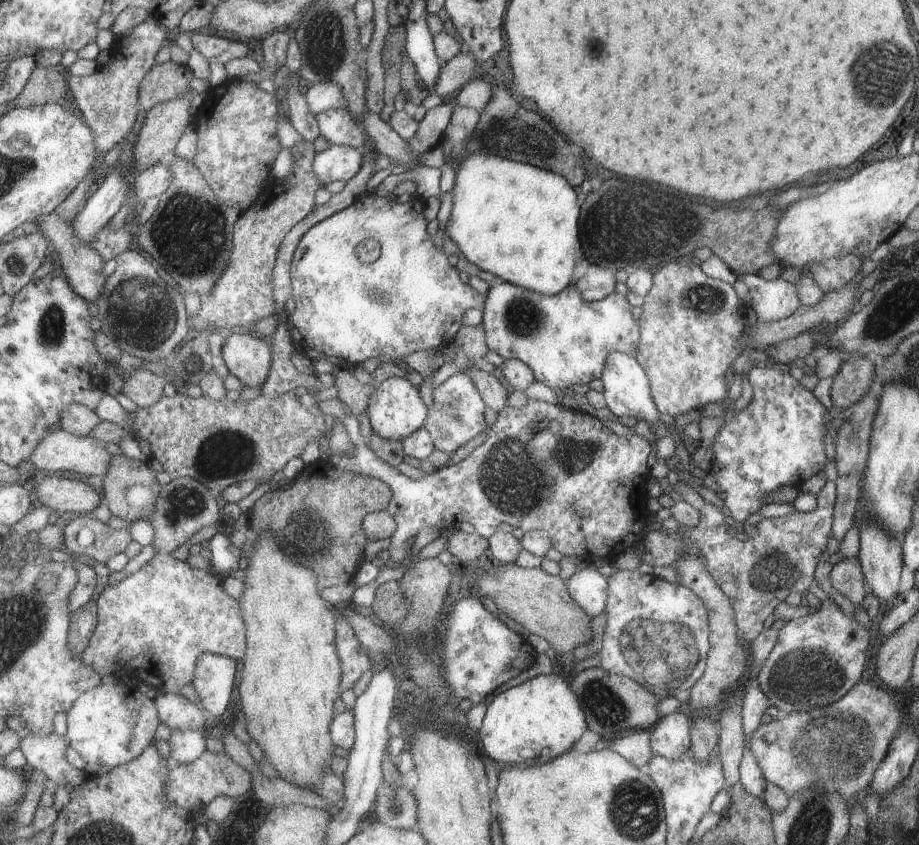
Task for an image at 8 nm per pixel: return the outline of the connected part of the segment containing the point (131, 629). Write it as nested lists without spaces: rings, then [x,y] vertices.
[[[155,554],[139,572],[115,582],[113,586],[107,586],[97,600],[97,616],[99,626],[91,646],[83,654],[83,660],[95,666],[105,680],[111,680],[117,662],[125,660],[125,666],[131,672],[129,680],[135,678],[137,682],[149,684],[157,692],[179,696],[181,690],[191,684],[193,668],[197,666],[199,656],[205,652],[241,662],[247,658],[247,620],[241,602],[233,600],[223,586],[223,576],[191,568],[187,562],[181,562],[171,554]]]

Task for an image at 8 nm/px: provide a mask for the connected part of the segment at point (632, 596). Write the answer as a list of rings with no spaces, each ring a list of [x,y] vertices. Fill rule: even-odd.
[[[617,570],[609,578],[611,582],[611,596],[609,606],[605,610],[607,614],[607,630],[605,630],[605,642],[601,652],[601,668],[611,672],[613,676],[629,676],[649,688],[659,700],[675,696],[681,690],[691,690],[703,674],[707,672],[709,654],[711,654],[711,618],[707,604],[701,600],[701,596],[681,584],[665,582],[661,578],[645,576],[641,572],[631,570]]]

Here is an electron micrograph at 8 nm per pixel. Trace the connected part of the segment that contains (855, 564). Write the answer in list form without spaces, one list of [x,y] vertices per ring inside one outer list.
[[[843,558],[841,562],[837,562],[829,572],[829,580],[831,580],[831,586],[841,596],[845,596],[853,606],[859,606],[869,592],[857,558],[847,558],[847,560]]]

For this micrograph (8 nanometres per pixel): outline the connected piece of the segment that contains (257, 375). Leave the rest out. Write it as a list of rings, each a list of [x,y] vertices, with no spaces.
[[[231,334],[223,344],[221,362],[245,386],[265,386],[275,362],[275,348],[253,334]]]

